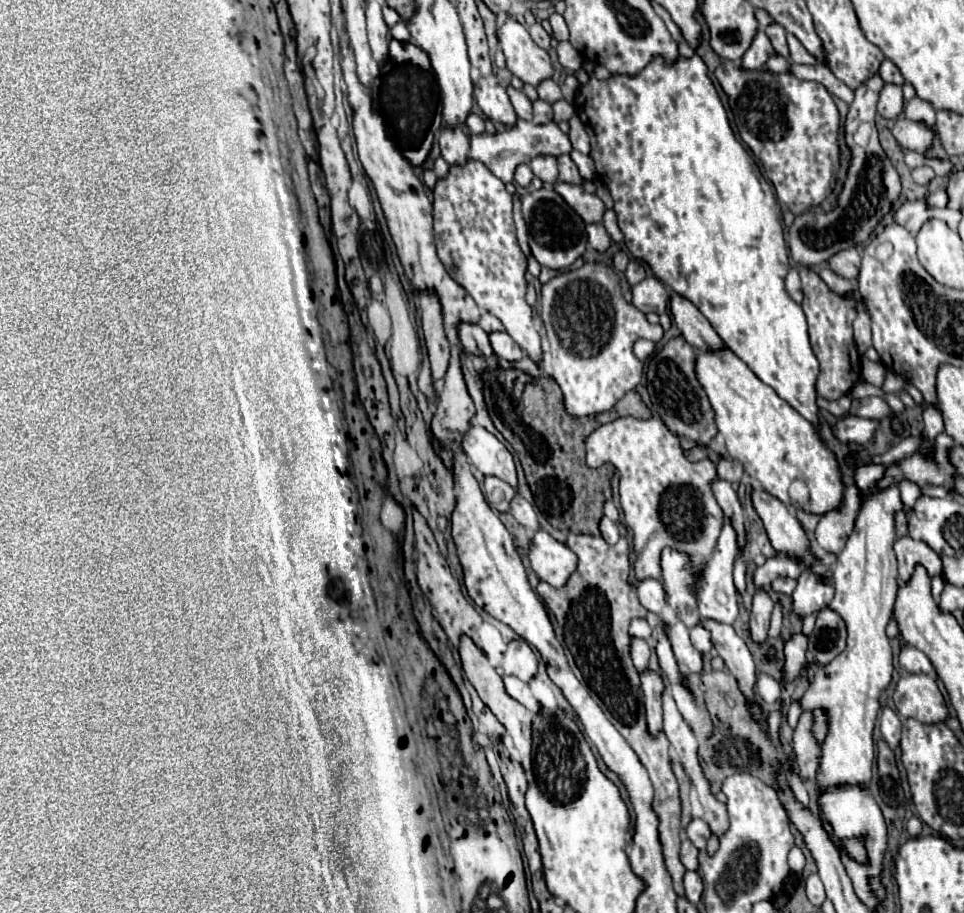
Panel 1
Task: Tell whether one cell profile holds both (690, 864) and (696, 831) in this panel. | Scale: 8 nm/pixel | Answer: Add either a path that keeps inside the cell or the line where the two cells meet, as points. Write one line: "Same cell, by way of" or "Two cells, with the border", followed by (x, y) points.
Two cells, with the border (684, 837), (686, 839), (689, 839), (700, 851)

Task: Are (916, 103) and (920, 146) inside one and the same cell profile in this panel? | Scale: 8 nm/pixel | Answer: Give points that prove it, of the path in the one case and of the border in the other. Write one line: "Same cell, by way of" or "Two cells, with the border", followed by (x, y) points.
Two cells, with the border (902, 115), (904, 115), (905, 118), (912, 120), (913, 122), (924, 124), (925, 126), (927, 126), (927, 128), (930, 128), (932, 131), (935, 131)

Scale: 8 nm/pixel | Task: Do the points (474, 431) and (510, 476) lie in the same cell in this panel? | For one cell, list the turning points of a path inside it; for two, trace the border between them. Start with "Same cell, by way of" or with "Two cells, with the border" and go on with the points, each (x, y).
Same cell, by way of (505, 475)

